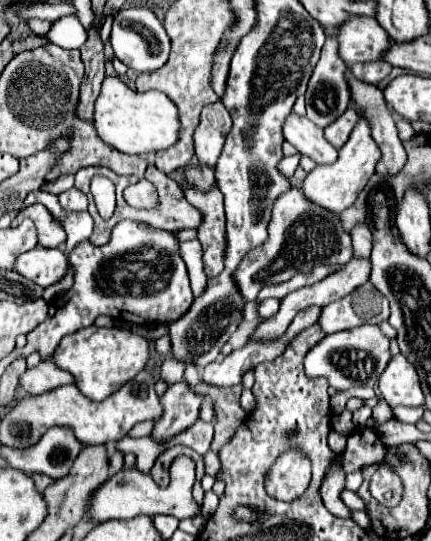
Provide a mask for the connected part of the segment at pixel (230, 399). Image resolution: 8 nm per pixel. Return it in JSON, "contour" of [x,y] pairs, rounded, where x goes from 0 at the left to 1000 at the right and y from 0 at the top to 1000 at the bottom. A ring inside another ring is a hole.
{"contour":[[[469,704],[450,715],[455,726],[483,730],[492,736],[503,776],[497,782],[497,806],[490,817],[490,834],[506,834],[543,804],[552,786],[564,782],[571,760],[557,752],[557,726],[561,712],[534,715],[534,719],[501,719],[497,712],[469,712]],[[506,819],[506,823],[497,823]]]}

